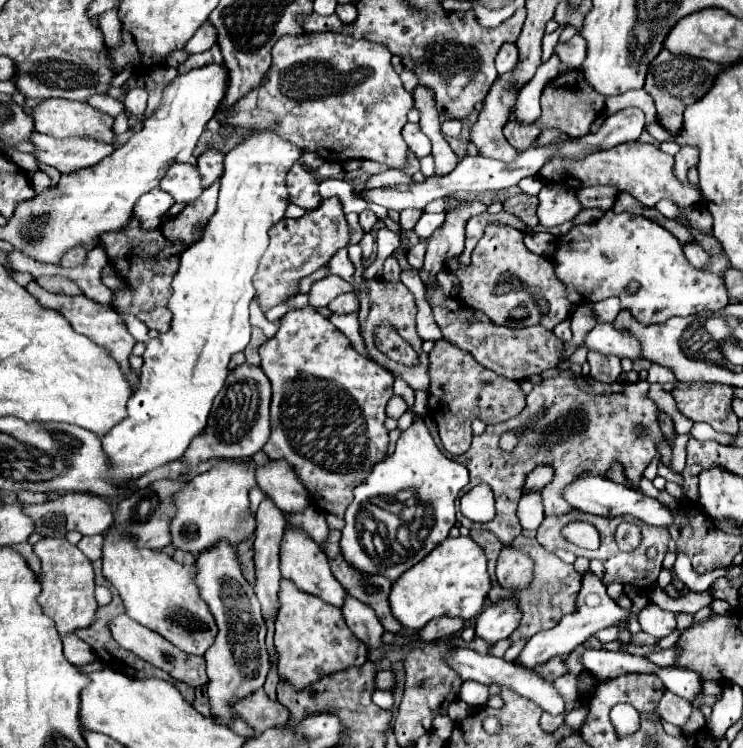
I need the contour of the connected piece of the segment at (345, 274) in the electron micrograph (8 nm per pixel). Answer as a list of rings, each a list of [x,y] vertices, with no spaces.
[[[346,248],[338,250],[338,252],[332,256],[332,260],[328,262],[328,266],[330,266],[330,274],[336,274],[336,276],[344,278],[346,282],[350,282],[350,284],[354,286],[354,292],[358,294],[358,286],[352,282],[354,266],[352,266],[352,262],[348,260],[348,252],[346,252]]]

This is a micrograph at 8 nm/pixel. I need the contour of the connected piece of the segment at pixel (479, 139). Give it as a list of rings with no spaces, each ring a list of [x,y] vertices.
[[[506,72],[496,78],[484,100],[478,122],[472,126],[470,132],[472,144],[478,148],[478,154],[500,162],[512,162],[518,158],[518,152],[514,152],[514,148],[502,134],[502,126],[508,122],[508,114],[514,108],[520,92],[514,86],[512,78],[514,72]]]

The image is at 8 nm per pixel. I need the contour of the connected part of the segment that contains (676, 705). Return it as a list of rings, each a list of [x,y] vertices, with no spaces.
[[[670,690],[664,692],[664,696],[660,698],[658,706],[656,706],[656,712],[660,714],[660,718],[664,722],[670,722],[678,728],[684,728],[690,714],[692,714],[692,702],[682,698],[682,696],[676,696],[672,694]]]

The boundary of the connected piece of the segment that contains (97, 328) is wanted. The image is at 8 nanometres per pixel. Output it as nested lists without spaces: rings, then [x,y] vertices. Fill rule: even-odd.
[[[34,280],[26,284],[26,290],[28,290],[36,300],[40,300],[40,304],[42,304],[44,308],[52,308],[52,310],[56,310],[56,312],[62,312],[62,316],[72,324],[72,328],[74,328],[78,334],[88,336],[94,344],[98,344],[98,346],[102,346],[104,350],[108,350],[110,356],[120,364],[120,368],[122,368],[122,372],[124,372],[128,384],[132,386],[132,390],[138,388],[140,378],[138,378],[138,374],[132,370],[132,366],[130,366],[130,362],[128,362],[128,356],[130,356],[132,346],[134,346],[136,340],[132,338],[132,334],[126,330],[126,326],[124,326],[124,322],[120,320],[120,316],[118,316],[110,306],[98,304],[98,302],[86,298],[84,294],[80,294],[80,296],[62,296],[62,294],[46,292],[44,288],[38,288],[38,284],[36,284]]]

